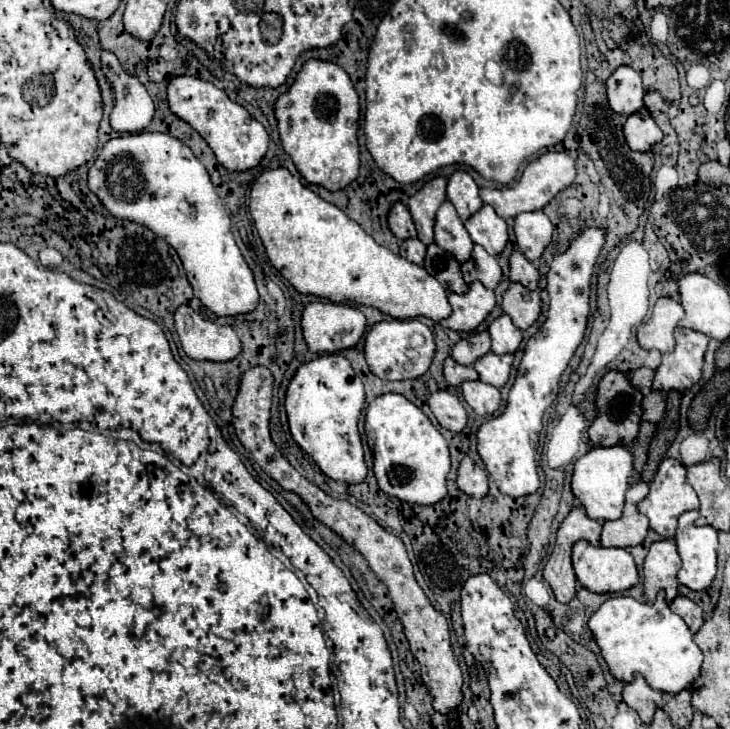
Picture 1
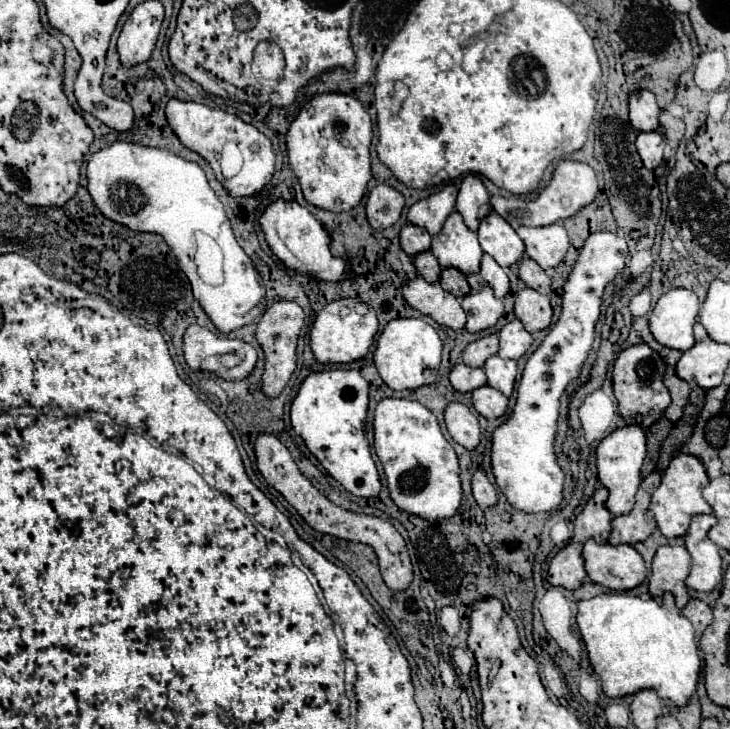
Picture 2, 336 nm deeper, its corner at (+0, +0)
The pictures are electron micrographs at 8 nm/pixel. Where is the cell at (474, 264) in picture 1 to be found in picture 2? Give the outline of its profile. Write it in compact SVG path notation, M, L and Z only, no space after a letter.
M484 254L480 272L468 276L470 286L476 286L476 282L478 286L490 286L498 298L504 298L510 292L510 280L506 272L498 266L498 262L490 254Z

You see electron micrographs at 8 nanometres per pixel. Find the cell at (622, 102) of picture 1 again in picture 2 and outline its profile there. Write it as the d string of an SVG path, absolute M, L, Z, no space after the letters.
M638 90L638 92L634 92L630 96L630 122L632 122L632 126L636 130L640 130L640 132L652 132L652 130L656 130L660 126L658 116L660 116L660 106L656 104L656 96L652 92Z

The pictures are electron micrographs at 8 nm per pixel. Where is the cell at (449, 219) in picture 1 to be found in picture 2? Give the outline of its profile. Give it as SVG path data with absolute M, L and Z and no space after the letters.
M452 212L440 234L432 238L430 252L438 258L442 268L456 268L462 274L480 270L482 248L476 232L472 232L458 212Z

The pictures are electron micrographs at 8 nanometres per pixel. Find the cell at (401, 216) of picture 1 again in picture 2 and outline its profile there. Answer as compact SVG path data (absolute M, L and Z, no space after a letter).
M406 224L400 232L400 244L402 244L402 250L414 258L426 250L430 250L430 234L424 230L424 228L418 228L414 224Z

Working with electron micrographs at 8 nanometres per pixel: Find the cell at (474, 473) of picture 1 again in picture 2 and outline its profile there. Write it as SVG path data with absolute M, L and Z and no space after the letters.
M478 470L472 478L472 494L478 502L480 508L490 508L498 502L498 492L496 488L490 484L490 480L486 478L484 470Z

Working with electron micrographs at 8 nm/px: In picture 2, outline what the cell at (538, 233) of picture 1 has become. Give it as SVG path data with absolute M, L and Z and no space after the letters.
M560 222L546 226L546 228L522 226L516 232L522 238L522 242L526 244L526 254L532 260L536 260L544 270L558 266L570 246L568 234Z

